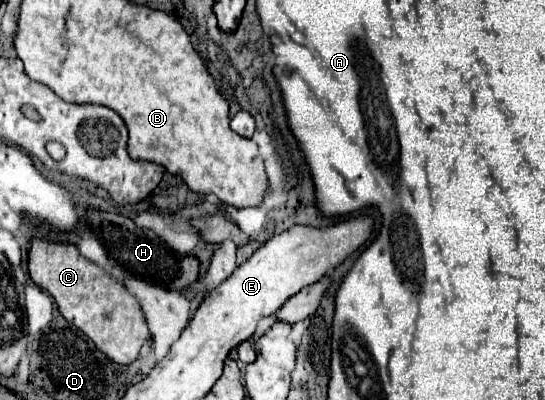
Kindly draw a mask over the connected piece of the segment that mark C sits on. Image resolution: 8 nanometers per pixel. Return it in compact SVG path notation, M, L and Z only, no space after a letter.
M33 240L29 250L29 276L55 298L63 318L83 330L117 364L131 364L147 344L149 330L139 302L119 282L81 256L77 246Z

